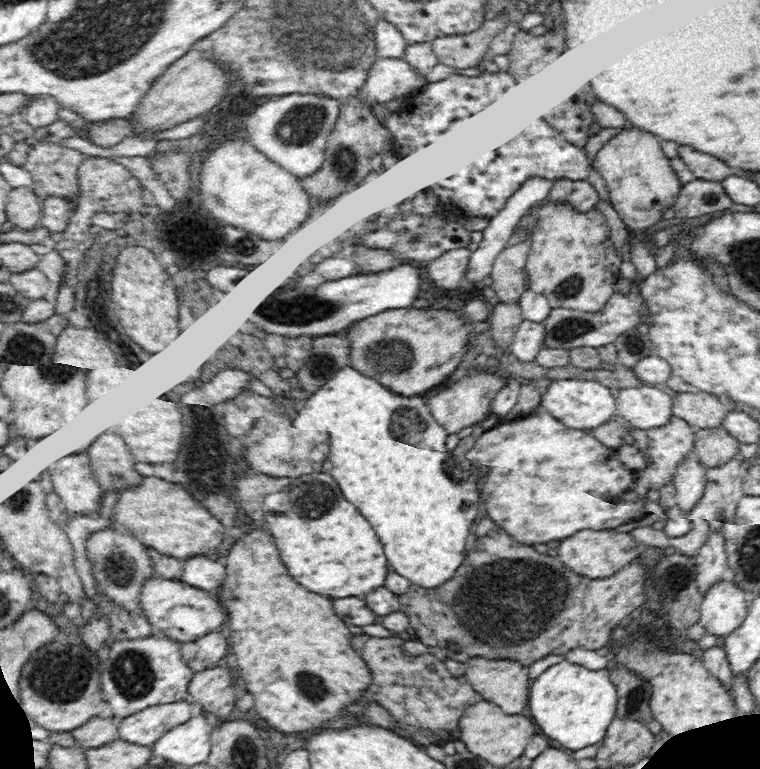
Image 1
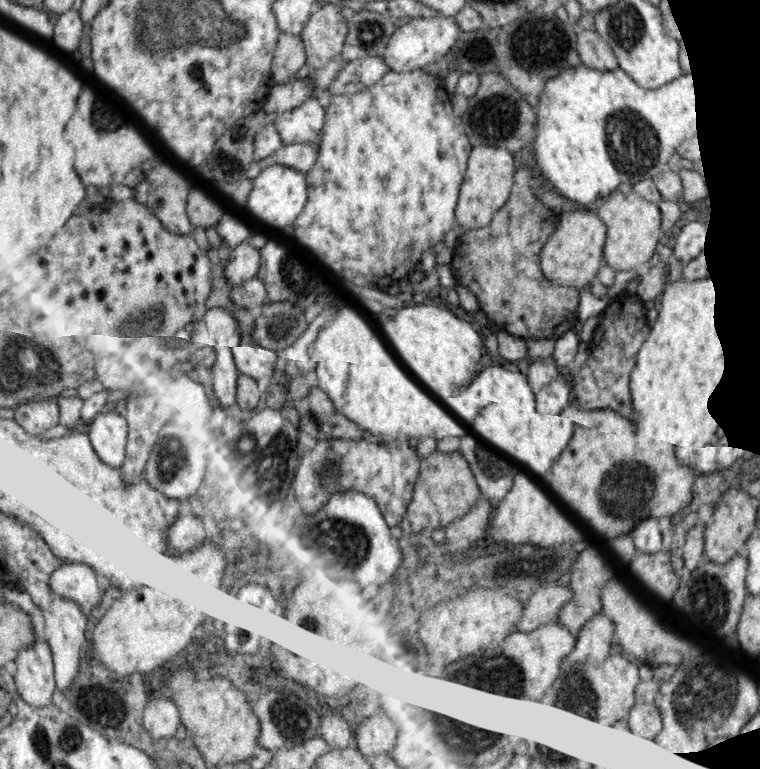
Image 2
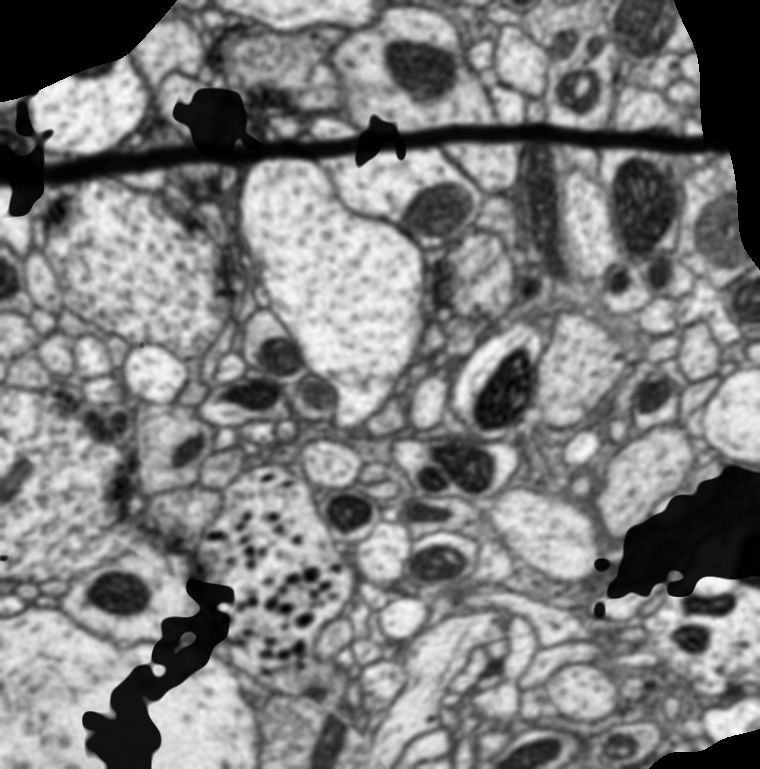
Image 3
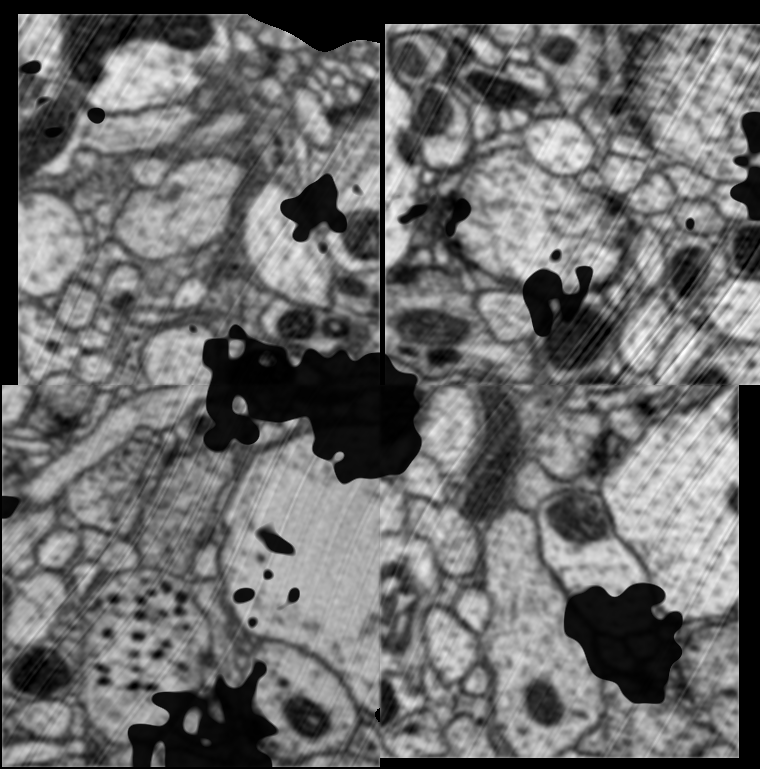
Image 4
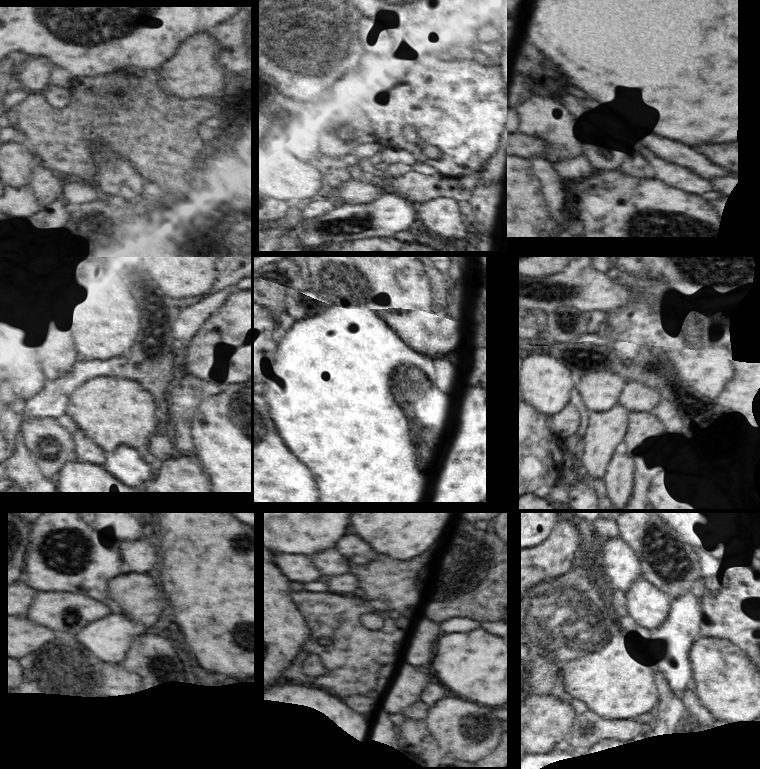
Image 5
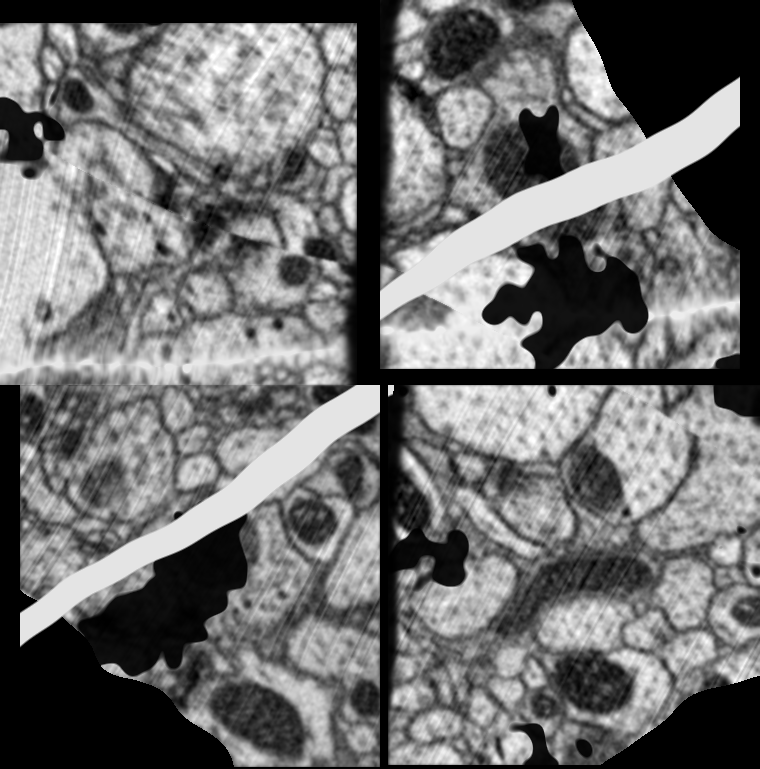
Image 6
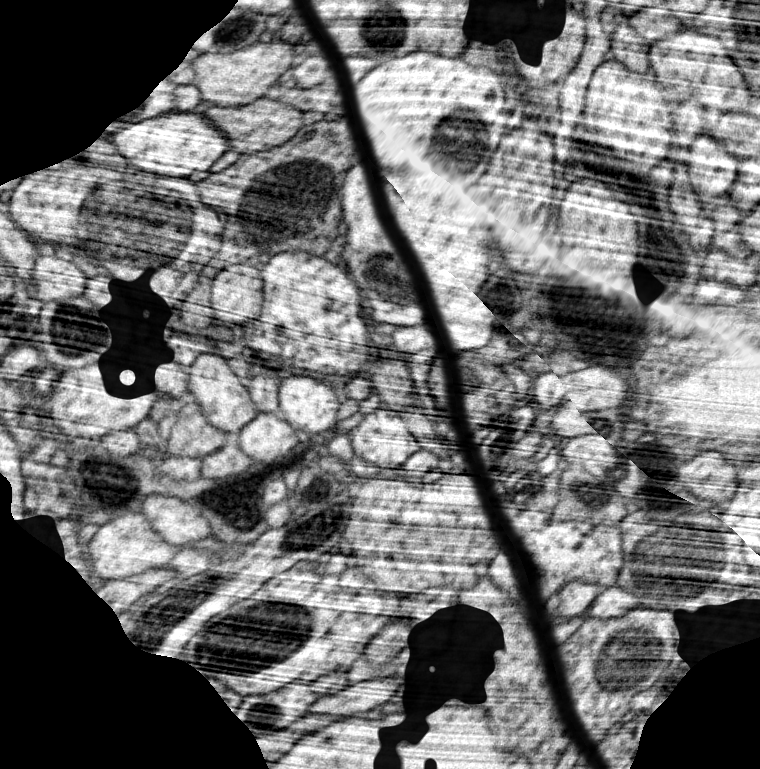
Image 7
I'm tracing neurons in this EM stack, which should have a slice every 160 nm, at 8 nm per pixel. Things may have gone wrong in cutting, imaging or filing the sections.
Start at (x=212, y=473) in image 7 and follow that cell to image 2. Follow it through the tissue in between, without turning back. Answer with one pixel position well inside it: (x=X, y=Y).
(x=290, y=58)

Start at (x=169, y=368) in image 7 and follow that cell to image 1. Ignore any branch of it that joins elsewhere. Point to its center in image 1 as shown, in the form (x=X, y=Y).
(x=690, y=478)

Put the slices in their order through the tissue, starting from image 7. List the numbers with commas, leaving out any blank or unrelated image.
7, 5, 1, 6, 4, 3, 2

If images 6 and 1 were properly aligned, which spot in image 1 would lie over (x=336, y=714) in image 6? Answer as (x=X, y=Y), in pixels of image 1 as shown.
(x=87, y=102)

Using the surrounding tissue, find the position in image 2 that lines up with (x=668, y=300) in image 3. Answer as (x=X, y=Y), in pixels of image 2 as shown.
(x=383, y=748)

